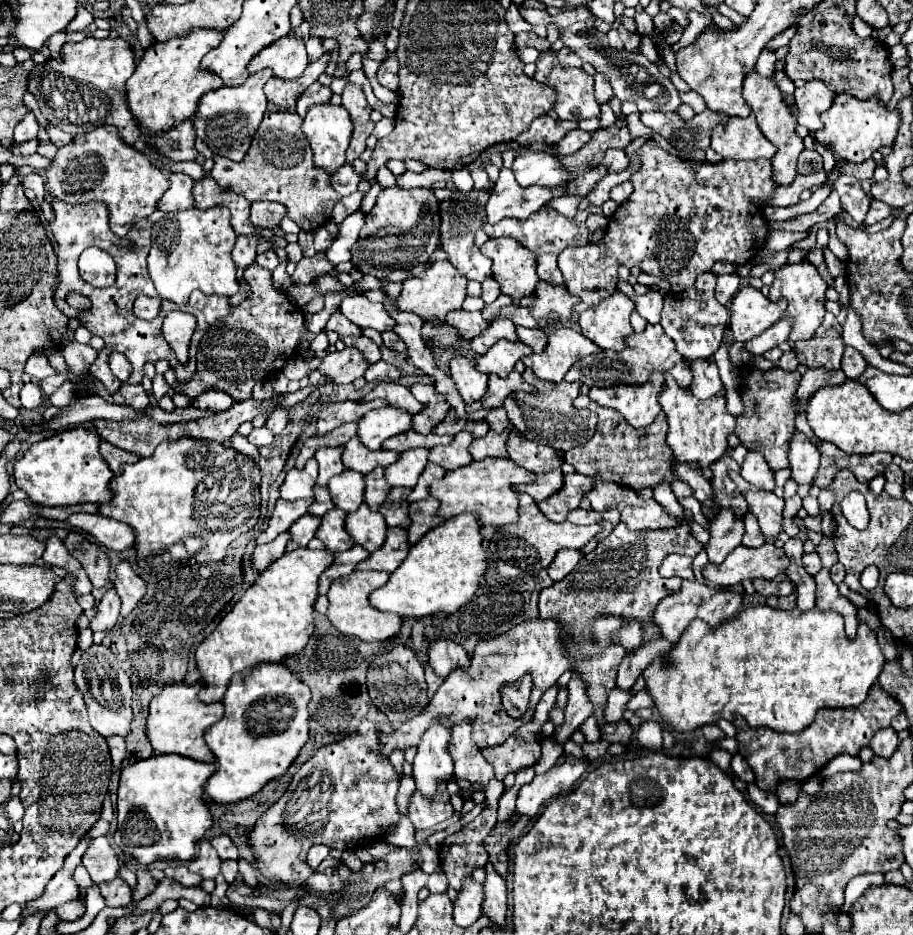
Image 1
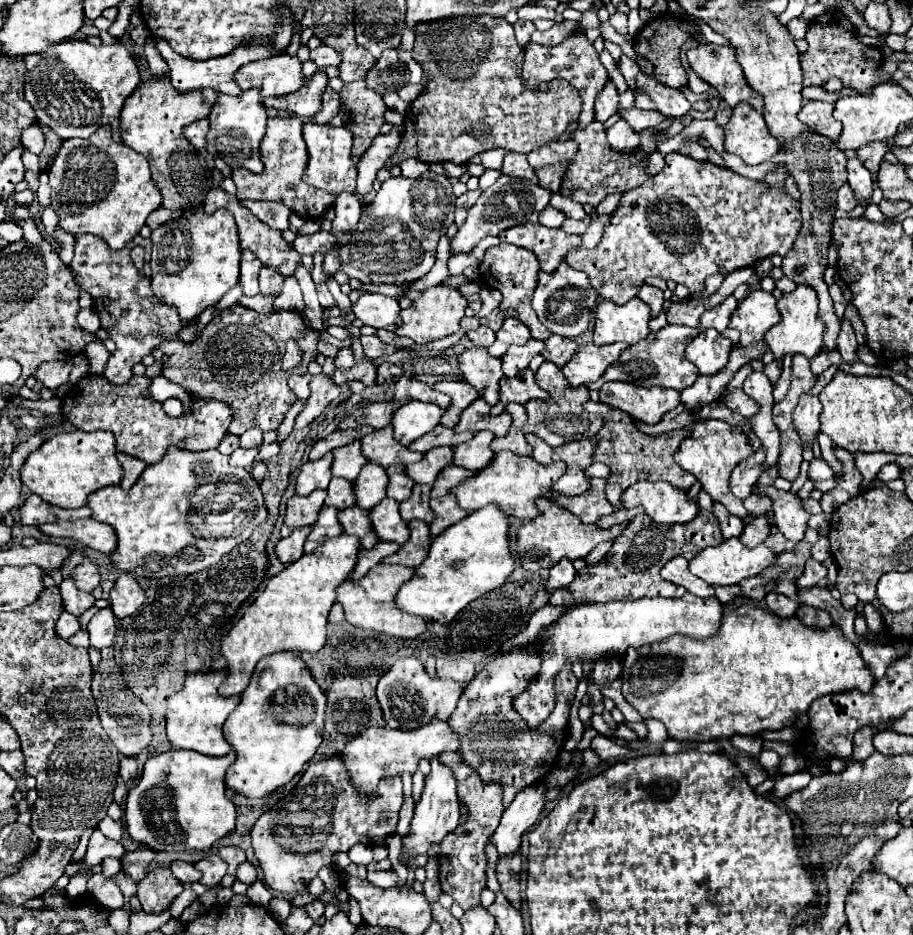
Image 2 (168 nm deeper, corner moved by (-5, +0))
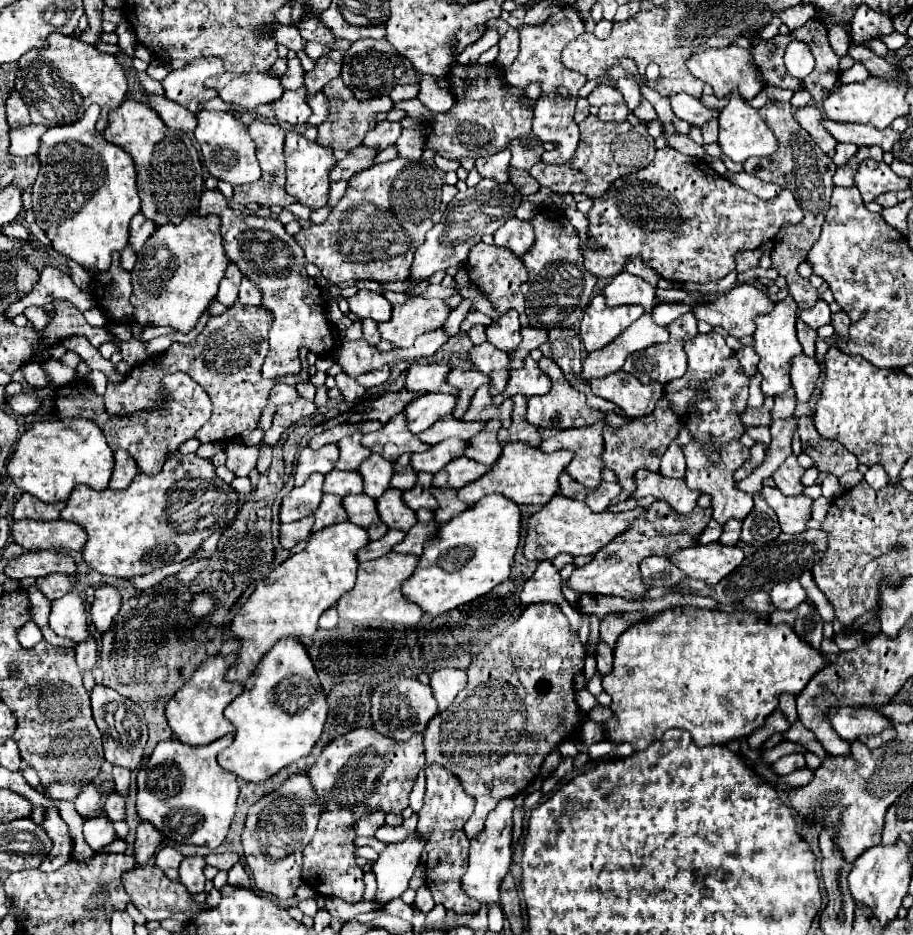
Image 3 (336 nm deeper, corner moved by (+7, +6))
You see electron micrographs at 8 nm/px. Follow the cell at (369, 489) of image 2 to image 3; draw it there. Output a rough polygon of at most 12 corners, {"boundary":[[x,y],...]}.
{"boundary":[[371,454],[359,468],[371,498],[391,482],[393,462]]}

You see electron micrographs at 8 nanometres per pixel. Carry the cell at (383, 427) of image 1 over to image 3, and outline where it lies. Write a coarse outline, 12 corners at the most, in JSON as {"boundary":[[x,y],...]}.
{"boundary":[[423,394],[405,410],[413,434],[451,414],[457,396]]}

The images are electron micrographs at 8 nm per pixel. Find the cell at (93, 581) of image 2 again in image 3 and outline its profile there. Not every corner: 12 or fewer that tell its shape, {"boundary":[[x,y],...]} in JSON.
{"boundary":[[63,574],[37,578],[35,586],[51,602],[71,592]]}

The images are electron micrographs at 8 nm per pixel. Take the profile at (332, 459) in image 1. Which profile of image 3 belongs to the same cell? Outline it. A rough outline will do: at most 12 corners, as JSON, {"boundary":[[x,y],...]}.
{"boundary":[[361,432],[339,442],[339,470],[357,470],[369,450]]}

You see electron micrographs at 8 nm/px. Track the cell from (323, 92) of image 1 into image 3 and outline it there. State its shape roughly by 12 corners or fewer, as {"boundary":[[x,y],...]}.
{"boundary":[[323,92],[309,96],[311,126],[327,118],[329,100]]}

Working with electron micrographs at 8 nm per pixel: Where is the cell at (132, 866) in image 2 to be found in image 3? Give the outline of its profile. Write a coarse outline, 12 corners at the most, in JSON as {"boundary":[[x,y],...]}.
{"boundary":[[151,822],[137,826],[137,864],[145,864],[165,836]]}

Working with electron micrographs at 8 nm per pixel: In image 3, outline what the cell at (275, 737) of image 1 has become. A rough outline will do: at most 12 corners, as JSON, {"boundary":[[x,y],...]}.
{"boundary":[[283,638],[225,708],[217,762],[265,782],[311,754],[329,704]]}

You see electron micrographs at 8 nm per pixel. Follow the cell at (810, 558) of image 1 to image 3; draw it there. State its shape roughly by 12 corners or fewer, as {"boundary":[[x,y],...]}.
{"boundary":[[799,580],[771,590],[775,610],[793,610],[807,598]]}

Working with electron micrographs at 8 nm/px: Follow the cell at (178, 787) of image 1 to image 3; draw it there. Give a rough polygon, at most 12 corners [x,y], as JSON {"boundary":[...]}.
{"boundary":[[159,742],[137,810],[175,842],[217,848],[237,810],[235,774],[211,746]]}

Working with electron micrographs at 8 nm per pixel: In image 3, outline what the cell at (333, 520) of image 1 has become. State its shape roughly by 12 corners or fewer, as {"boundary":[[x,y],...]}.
{"boundary":[[365,494],[343,498],[349,520],[367,528],[371,540],[387,534]]}

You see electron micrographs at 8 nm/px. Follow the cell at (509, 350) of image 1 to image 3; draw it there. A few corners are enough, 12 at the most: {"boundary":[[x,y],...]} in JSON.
{"boundary":[[523,328],[523,340],[513,358],[525,358],[547,342],[547,330]]}

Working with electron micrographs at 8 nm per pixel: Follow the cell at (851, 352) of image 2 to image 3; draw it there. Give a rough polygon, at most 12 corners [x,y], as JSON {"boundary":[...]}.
{"boundary":[[823,298],[799,314],[813,330],[831,322],[829,304]]}

